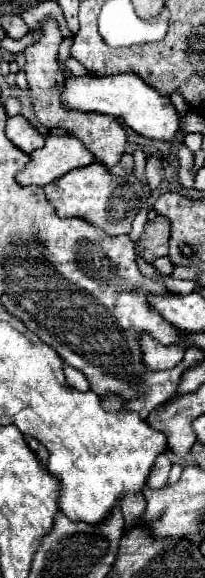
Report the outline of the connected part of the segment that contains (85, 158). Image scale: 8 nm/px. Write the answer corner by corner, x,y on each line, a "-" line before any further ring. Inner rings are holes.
50,135
42,149
30,153
30,163
16,173
16,181
24,185
48,185
72,169
94,163
94,155
72,135

